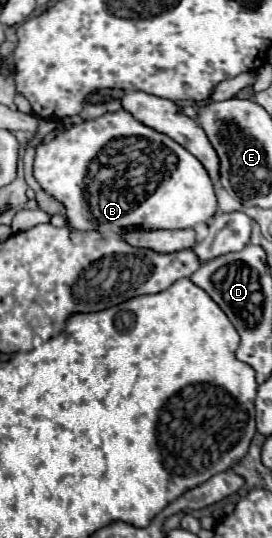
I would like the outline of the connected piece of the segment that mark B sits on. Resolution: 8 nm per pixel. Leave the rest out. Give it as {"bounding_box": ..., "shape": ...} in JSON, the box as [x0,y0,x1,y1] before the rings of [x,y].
{"bounding_box":[33,108,217,238],"shape":[[[123,108],[71,124],[51,142],[39,144],[35,148],[33,176],[51,198],[63,204],[63,216],[73,238],[89,230],[101,232],[103,236],[123,234],[131,228],[183,230],[211,220],[217,212],[215,190],[203,164],[173,138],[145,126]]]}

